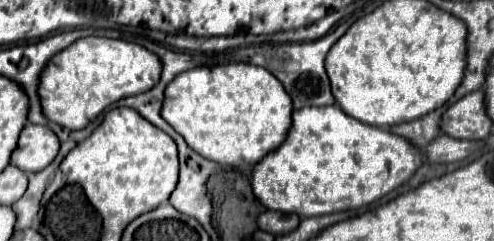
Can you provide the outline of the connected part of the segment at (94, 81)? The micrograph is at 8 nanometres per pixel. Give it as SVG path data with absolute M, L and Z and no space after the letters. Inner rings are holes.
M80 37L60 51L60 55L54 55L48 67L44 67L44 75L40 75L38 97L42 115L66 129L84 129L108 105L154 87L160 81L160 69L160 59L136 43L108 37Z

